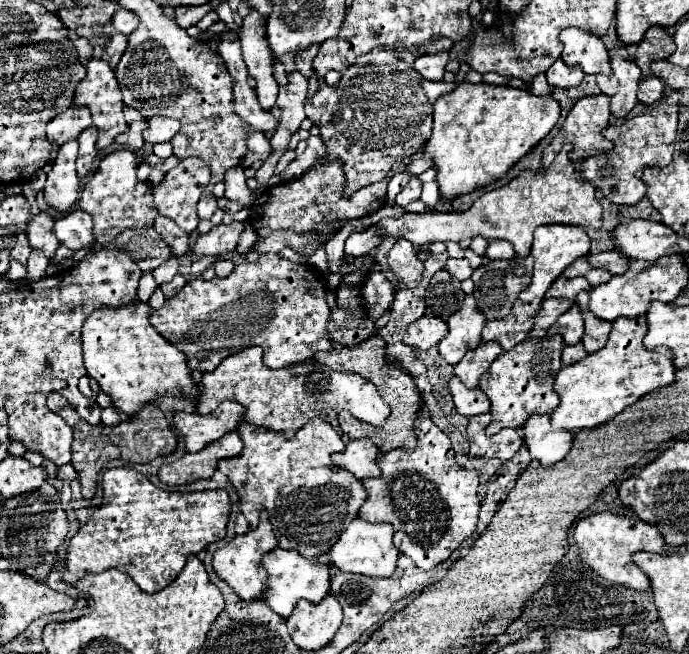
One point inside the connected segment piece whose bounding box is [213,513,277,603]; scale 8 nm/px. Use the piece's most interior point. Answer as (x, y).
(239, 564)

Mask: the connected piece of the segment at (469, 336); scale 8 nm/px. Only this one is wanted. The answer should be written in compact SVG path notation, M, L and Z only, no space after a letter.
M467 295L465 301L463 301L463 305L461 305L461 309L457 313L453 313L449 317L449 321L447 321L449 333L437 345L441 357L447 363L457 365L467 351L479 347L479 343L481 343L481 331L483 331L485 323L487 323L487 319L479 311L475 297Z

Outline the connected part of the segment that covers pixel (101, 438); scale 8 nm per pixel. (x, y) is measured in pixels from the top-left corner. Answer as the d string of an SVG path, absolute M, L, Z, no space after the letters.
M145 405L145 409L141 409L137 417L113 427L107 427L107 425L93 427L85 421L79 421L75 423L73 429L75 431L73 431L73 447L71 447L71 453L73 453L71 465L79 473L79 483L85 499L95 497L97 479L99 479L99 473L105 469L103 465L105 461L123 459L127 463L151 463L153 459L171 455L177 449L177 435L171 431L165 415L155 405Z

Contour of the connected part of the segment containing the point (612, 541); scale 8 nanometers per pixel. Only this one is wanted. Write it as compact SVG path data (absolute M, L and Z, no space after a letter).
M593 513L581 521L577 521L575 527L575 543L581 553L581 561L593 567L593 571L613 583L621 583L629 589L645 591L651 587L649 577L639 571L639 567L633 563L633 553L637 551L649 551L649 553L663 553L667 549L663 535L649 523L641 521L639 517L621 517L615 513Z

